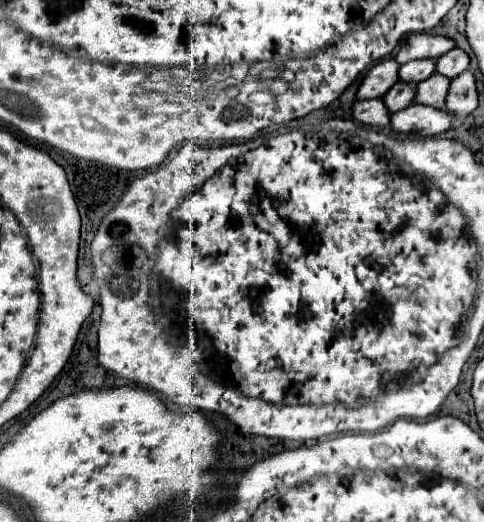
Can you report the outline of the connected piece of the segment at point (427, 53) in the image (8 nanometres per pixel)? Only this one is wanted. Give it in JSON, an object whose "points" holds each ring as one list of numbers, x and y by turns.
{"points":[[413,33,409,39,401,45,399,53,393,57,399,65,413,61,413,59,437,59,445,51,453,49,455,43,443,35,431,35,431,33]]}

